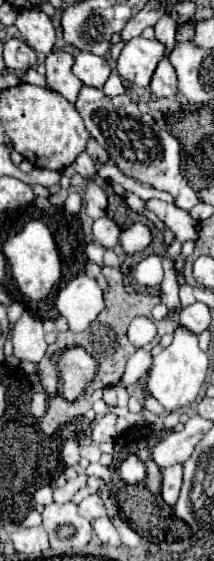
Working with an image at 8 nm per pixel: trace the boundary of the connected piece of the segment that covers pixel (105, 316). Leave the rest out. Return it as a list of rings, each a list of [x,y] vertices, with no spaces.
[[[103,267],[103,275],[109,279],[109,291],[105,293],[105,309],[97,315],[97,319],[91,323],[91,327],[89,327],[87,331],[83,331],[83,333],[59,333],[59,337],[65,339],[65,345],[79,345],[79,347],[83,347],[89,355],[93,355],[93,359],[97,359],[97,363],[99,363],[99,373],[95,375],[95,379],[93,379],[93,387],[89,389],[89,393],[95,391],[95,389],[103,389],[103,387],[111,387],[111,385],[117,385],[117,383],[119,383],[119,379],[121,379],[121,375],[123,375],[123,371],[125,371],[125,363],[127,363],[127,359],[135,353],[135,347],[133,347],[133,345],[129,343],[129,339],[127,339],[127,327],[129,327],[131,319],[135,319],[135,317],[139,317],[139,315],[145,315],[145,317],[151,319],[153,307],[155,307],[157,303],[161,303],[159,295],[127,293],[125,287],[123,287],[123,281],[121,281],[123,275],[121,275],[119,269]]]

